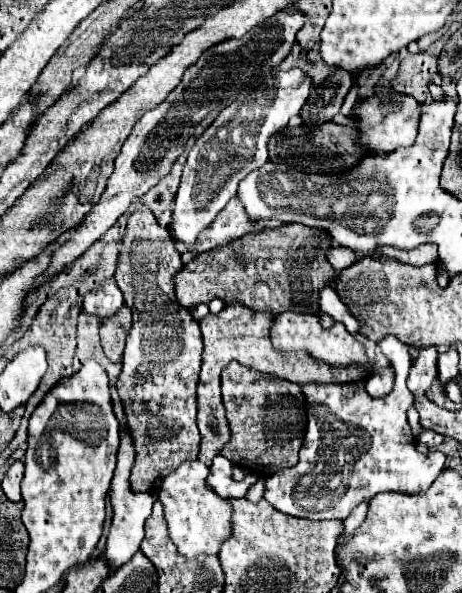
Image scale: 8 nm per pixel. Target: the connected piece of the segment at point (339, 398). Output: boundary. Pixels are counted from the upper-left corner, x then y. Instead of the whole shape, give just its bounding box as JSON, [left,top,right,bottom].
[264,335,446,519]

